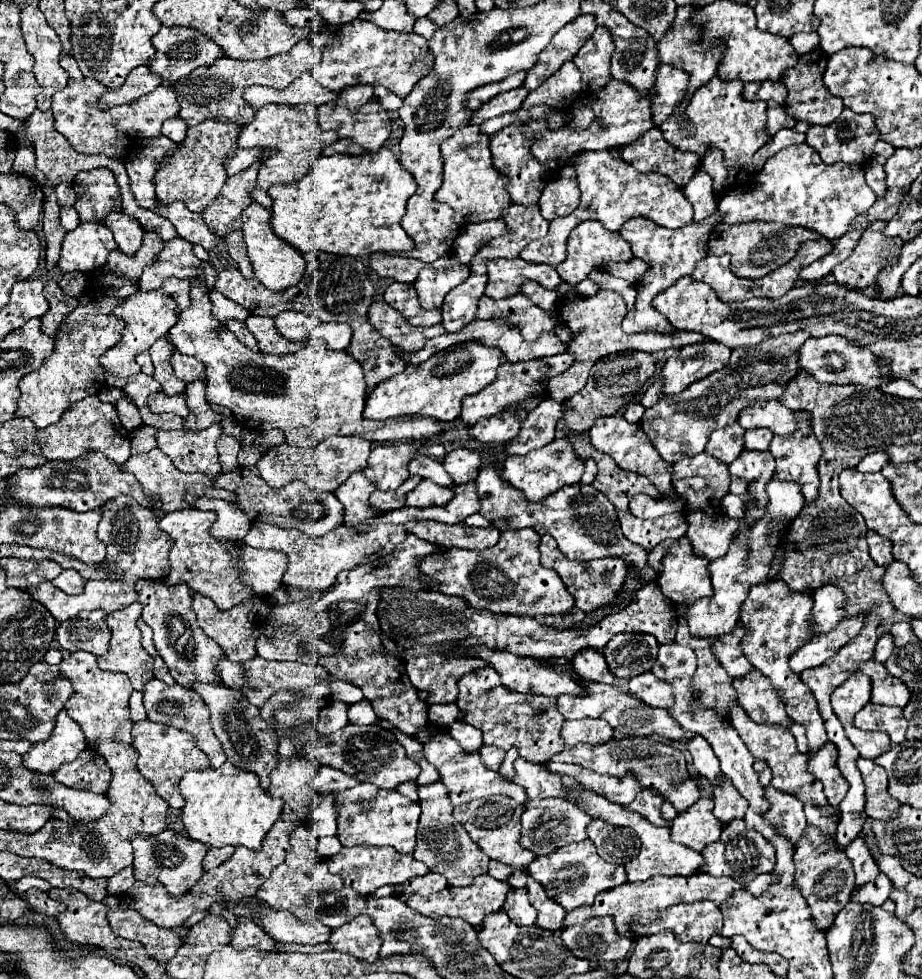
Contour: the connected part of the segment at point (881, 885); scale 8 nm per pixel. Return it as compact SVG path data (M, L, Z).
M879 873L879 877L863 887L859 887L857 891L853 891L851 901L855 903L871 903L871 905L883 905L889 899L891 893L891 881Z

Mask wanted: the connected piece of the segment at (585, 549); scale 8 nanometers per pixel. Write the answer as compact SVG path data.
M479 451L483 459L483 467L475 479L477 493L481 499L481 513L495 523L495 529L499 531L511 531L511 529L523 529L531 527L539 535L549 533L555 537L561 553L569 561L593 561L603 557L619 557L625 561L627 571L631 577L635 577L641 583L655 583L657 571L647 563L647 551L635 543L631 543L619 527L617 509L609 503L609 499L599 493L593 485L577 483L575 487L563 487L563 491L557 491L557 495L551 495L547 503L523 503L523 497L513 489L507 487L501 479L501 471L495 471L495 467L487 467L491 459L495 459L493 453Z

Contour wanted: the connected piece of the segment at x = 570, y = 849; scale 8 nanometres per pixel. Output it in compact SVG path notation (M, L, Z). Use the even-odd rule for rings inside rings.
M585 839L581 843L565 845L559 851L537 857L529 865L529 875L533 879L537 879L539 883L543 883L547 895L551 895L551 899L555 899L559 905L563 905L565 911L571 911L581 905L591 905L597 893L601 893L605 889L613 889L627 881L625 869L621 865L611 865L611 863L603 861L595 851L593 841L589 841L589 839Z

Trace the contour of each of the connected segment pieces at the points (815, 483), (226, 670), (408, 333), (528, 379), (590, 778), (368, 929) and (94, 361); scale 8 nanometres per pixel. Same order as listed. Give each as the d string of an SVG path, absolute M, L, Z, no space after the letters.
M795 413L799 417L799 431L791 437L791 439L783 439L783 437L773 437L771 441L771 455L775 457L777 461L777 469L775 469L775 475L773 479L777 481L793 481L793 483L799 483L801 485L801 495L805 499L805 505L811 505L815 499L817 499L817 493L819 493L819 477L817 477L817 463L821 459L821 445L819 441L815 439L811 427L809 427L809 419L807 415L803 413Z
M225 657L223 661L219 661L217 671L219 671L219 677L221 677L229 687L233 687L233 689L239 691L239 689L245 685L245 675L243 675L241 667L239 667L237 663L231 663L227 657Z
M377 301L371 305L369 321L375 327L375 331L385 337L399 353L415 353L425 347L427 339L443 335L443 325L433 327L413 327L403 317L399 317L399 311L393 307L387 307L387 303Z
M533 359L527 363L503 361L497 369L497 377L493 383L489 383L483 391L479 391L479 395L471 395L471 397L463 399L461 421L467 425L473 425L483 417L491 417L491 415L501 413L501 409L511 403L521 403L523 399L527 399L527 395L531 395L531 391L539 391L539 379L543 379L543 371L547 371L547 367L543 367L543 359Z
M549 761L547 767L551 767L553 773L573 777L583 789L589 789L601 797L605 797L611 803L629 805L637 793L641 793L645 787L637 781L635 773L625 775L599 775L591 769L583 769L579 765L567 765L567 763L553 763Z
M357 915L351 923L345 923L331 931L329 943L343 953L349 953L367 963L375 963L379 957L381 935L369 915Z
M87 291L79 299L75 311L67 315L59 325L53 353L37 371L25 375L19 381L21 397L15 417L29 417L37 429L43 429L55 423L61 413L71 407L71 403L77 403L87 395L97 395L101 389L105 389L105 377L103 367L99 367L99 357L121 339L119 335L123 333L123 321L111 317L111 311L117 303L121 303L121 299L105 297L95 291Z

